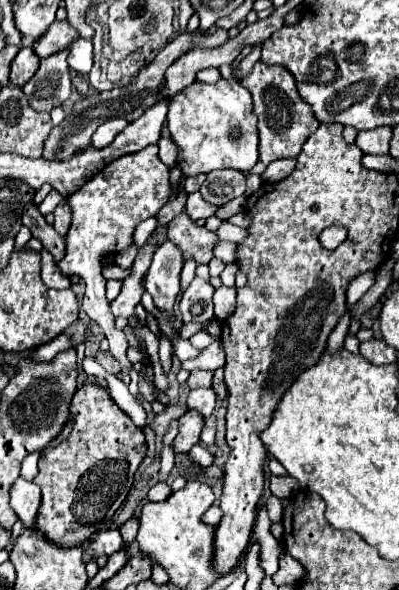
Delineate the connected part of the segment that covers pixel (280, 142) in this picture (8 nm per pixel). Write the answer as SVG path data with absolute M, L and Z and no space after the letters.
M256 61L252 73L242 79L242 85L254 99L254 113L258 117L260 131L260 157L250 173L244 173L248 177L252 173L262 175L264 169L276 159L298 157L298 153L302 151L302 143L318 129L318 121L314 119L312 109L300 99L294 77L280 65L264 65L262 61Z

